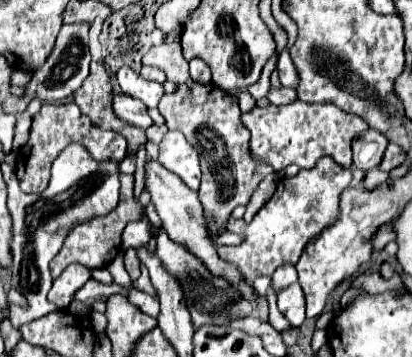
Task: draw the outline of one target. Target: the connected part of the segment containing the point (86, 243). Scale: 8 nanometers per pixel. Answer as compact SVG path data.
M121 175L121 201L117 203L117 209L113 209L113 213L107 213L105 217L93 217L93 221L83 221L81 225L75 225L67 233L61 251L53 257L51 277L57 279L61 275L61 271L71 263L81 263L81 265L85 265L89 269L109 265L113 261L113 257L119 253L119 249L121 249L123 227L129 221L139 219L141 213L143 213L143 207L133 199L133 175Z

